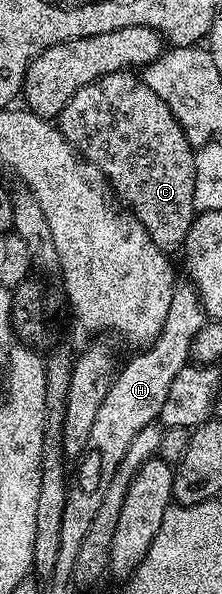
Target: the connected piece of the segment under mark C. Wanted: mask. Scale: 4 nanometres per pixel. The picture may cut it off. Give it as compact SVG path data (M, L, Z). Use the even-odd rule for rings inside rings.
M134 71L114 72L108 76L103 76L99 80L93 81L91 84L81 86L81 90L77 90L77 94L73 94L73 98L69 98L69 102L64 106L62 112L57 117L57 127L62 132L64 138L75 147L76 153L88 164L92 164L103 173L103 179L113 189L114 195L124 200L126 207L130 209L136 220L140 220L145 226L145 230L153 238L153 242L161 251L168 254L175 254L180 251L185 242L185 238L189 234L189 226L197 215L197 209L193 202L193 186L195 185L195 153L187 136L181 130L181 126L177 122L177 118L169 110L169 106L165 106L165 102L157 94L153 94L153 90L149 90L149 86L145 86L145 82Z

